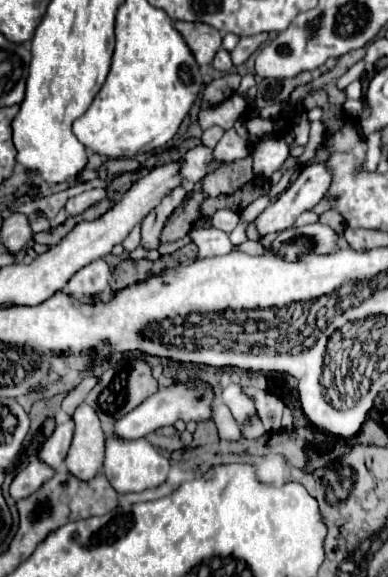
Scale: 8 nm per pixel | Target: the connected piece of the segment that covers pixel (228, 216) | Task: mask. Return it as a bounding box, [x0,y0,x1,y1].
[211,209,239,233]

